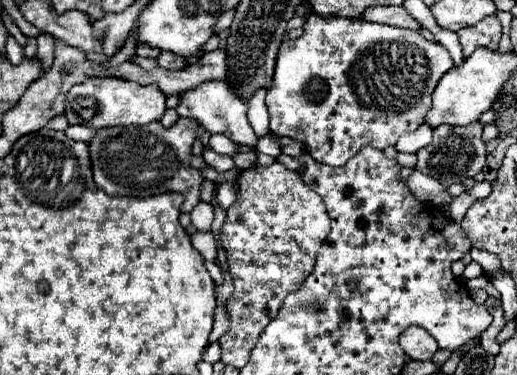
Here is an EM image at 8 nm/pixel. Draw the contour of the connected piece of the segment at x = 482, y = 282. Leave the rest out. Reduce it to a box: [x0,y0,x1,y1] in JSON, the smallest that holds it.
[465,277,500,299]

